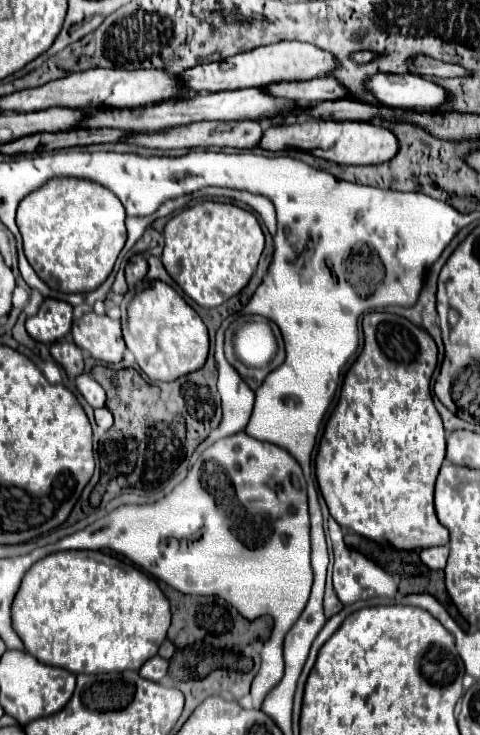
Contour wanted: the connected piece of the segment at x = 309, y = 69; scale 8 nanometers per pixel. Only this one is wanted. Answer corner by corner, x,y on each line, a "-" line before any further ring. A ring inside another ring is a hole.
282,40
276,44
258,46
254,50
236,54
222,62
194,66
194,68
182,72
182,76
186,76
186,80
190,80
190,88
194,88
194,92
220,92
220,90
260,88
260,86
268,86
274,82
312,80
312,78
320,78
320,76
330,76
336,68
338,68
338,60
330,52
320,50
318,46
308,44
308,42

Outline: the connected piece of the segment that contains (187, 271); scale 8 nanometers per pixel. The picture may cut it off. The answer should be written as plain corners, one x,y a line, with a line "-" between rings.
202,202
178,212
174,218
168,220
164,228
164,240
166,244
164,244
162,264
166,272
184,290
186,296
190,296
196,304
204,308
216,308
224,304
228,298
236,296
256,272
260,254
264,250
264,234
254,214
234,204
220,204
220,202

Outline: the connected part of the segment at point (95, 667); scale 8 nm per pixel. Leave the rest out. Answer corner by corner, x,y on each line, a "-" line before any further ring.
66,550
66,552
56,552
56,554
50,554
46,558
42,558
40,562
36,562
24,576
22,580
22,586
18,590
18,596
14,600
14,608
12,608
12,624
14,624
14,630
18,632
18,636
22,638
26,650
50,664
50,666
60,666
60,668
68,668
68,672
72,674
104,674
104,672
124,672
124,670
139,670
140,666
150,660
150,656
156,656
158,654
158,648
160,644
164,642
164,638
167,637
167,632
171,624
171,608
166,600
166,596
162,594
160,586
156,584
154,578
146,576
142,570
134,568
132,564
126,564
114,556
108,556
108,554
102,554
102,552
94,552
94,550

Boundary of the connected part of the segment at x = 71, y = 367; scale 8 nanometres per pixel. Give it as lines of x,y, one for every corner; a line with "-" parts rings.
54,342
50,346
50,354
54,356
54,360
64,368
66,376
70,380
74,380
76,376
80,376
84,372
84,360
82,360
82,350
74,344
74,342

